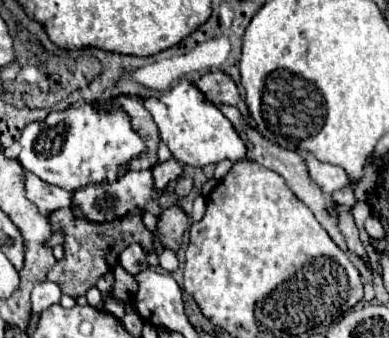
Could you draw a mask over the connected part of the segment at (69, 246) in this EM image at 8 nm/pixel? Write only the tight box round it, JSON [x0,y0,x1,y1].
[48,209,152,297]

